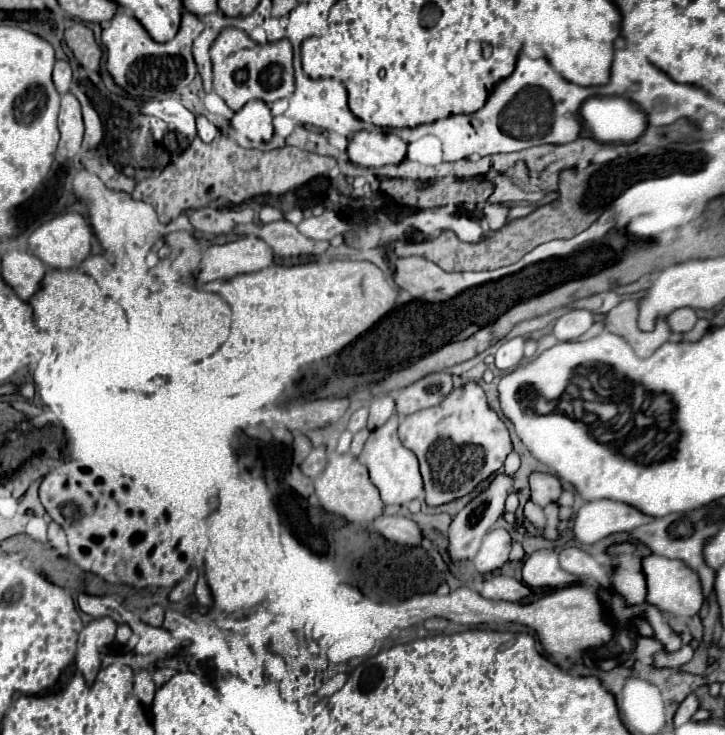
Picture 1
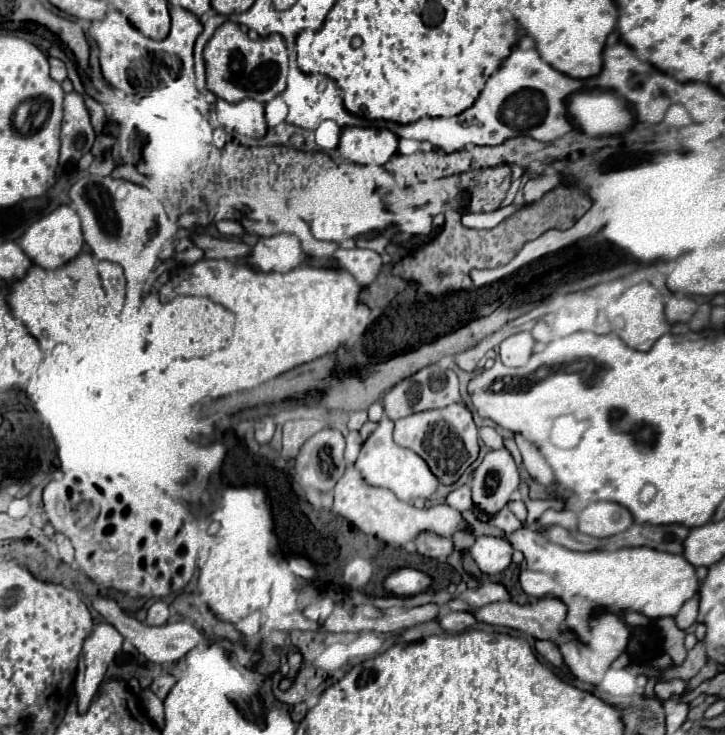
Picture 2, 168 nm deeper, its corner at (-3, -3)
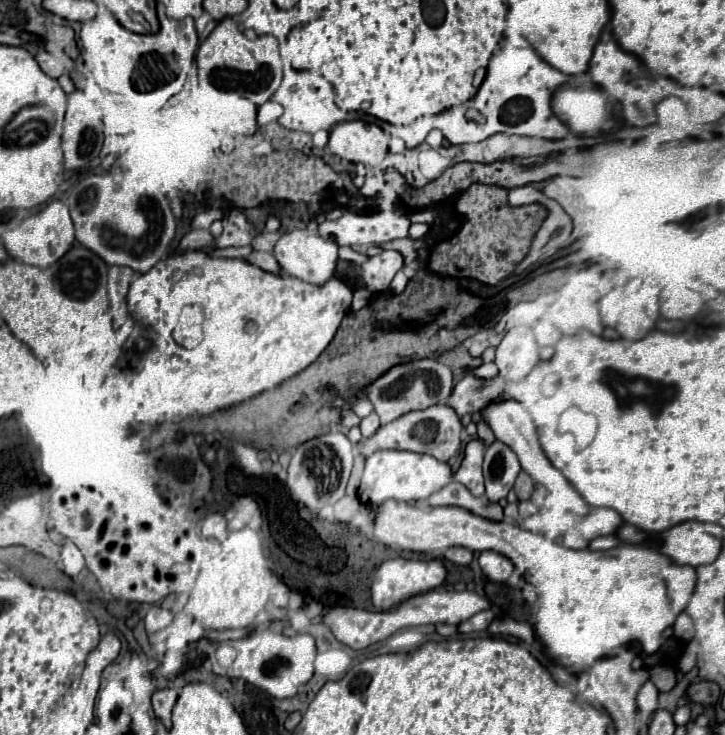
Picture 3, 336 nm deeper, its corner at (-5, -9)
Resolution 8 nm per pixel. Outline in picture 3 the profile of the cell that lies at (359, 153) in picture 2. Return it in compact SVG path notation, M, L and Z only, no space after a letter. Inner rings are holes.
M347 121L331 129L327 147L331 153L351 163L377 167L389 151L389 141L381 127L365 125L363 121Z

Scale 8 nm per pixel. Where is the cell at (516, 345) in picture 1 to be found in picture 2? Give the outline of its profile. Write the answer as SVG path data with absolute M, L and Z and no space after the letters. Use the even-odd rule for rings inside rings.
M529 331L515 333L499 345L499 359L507 367L523 367L533 353L533 345L535 341Z

